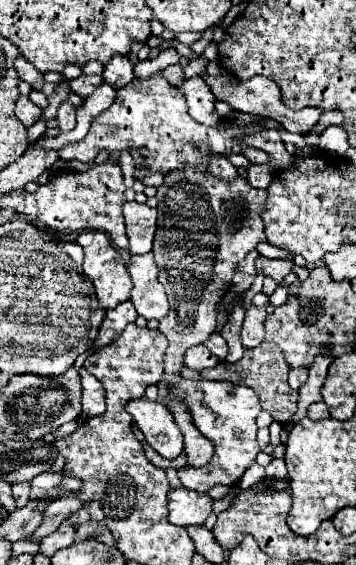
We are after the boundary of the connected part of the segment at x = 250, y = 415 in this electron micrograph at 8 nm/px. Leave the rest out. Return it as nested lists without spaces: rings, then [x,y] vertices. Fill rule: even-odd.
[[[182,379],[180,385],[174,389],[174,397],[184,401],[184,405],[192,413],[194,425],[214,445],[214,457],[210,459],[210,465],[204,465],[202,469],[192,465],[178,469],[178,479],[182,481],[182,487],[206,493],[214,485],[226,485],[226,487],[236,485],[242,479],[244,471],[256,463],[256,455],[260,451],[256,443],[256,431],[258,431],[256,417],[262,411],[258,395],[250,387],[232,385],[228,381]]]

